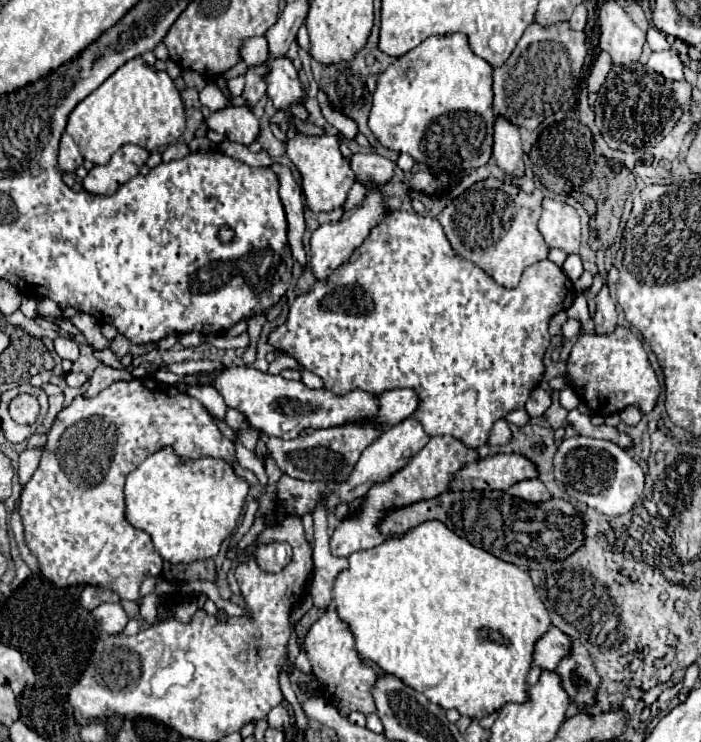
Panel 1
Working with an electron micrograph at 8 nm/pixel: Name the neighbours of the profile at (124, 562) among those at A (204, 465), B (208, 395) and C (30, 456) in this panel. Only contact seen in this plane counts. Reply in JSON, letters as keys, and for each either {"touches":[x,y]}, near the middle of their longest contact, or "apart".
{"A":{"touches":[137,466]},"B":{"touches":[201,403]},"C":{"touches":[36,468]}}

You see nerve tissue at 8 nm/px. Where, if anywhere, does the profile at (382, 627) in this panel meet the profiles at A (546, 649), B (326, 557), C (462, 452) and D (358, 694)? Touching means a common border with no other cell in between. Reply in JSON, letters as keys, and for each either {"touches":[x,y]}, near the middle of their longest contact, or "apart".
{"A":{"touches":[536,642]},"B":{"touches":[335,580]},"C":{"touches":[369,548]},"D":{"touches":[350,629]}}

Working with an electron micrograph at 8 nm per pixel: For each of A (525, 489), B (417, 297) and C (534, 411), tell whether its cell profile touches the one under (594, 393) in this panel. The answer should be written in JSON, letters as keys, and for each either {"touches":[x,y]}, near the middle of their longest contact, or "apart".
{"A":"apart","B":{"touches":[572,302]},"C":"apart"}

